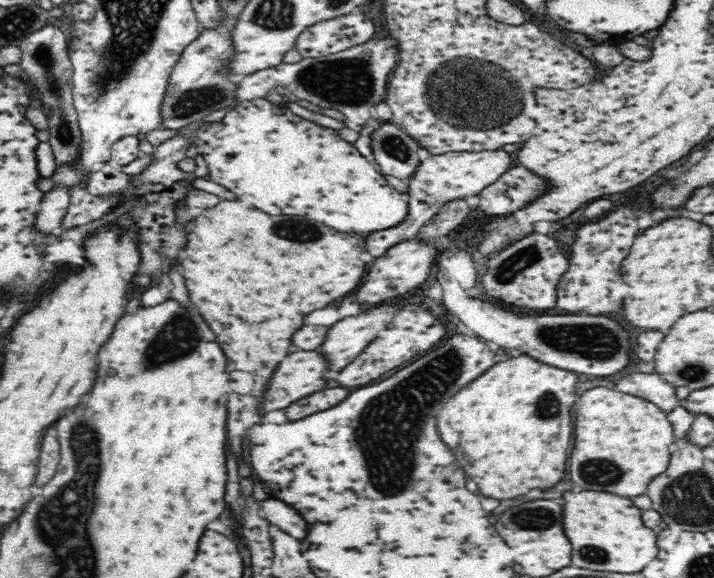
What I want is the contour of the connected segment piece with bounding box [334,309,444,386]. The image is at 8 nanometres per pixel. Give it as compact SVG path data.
M404 310L394 318L389 330L384 330L354 362L340 370L334 380L338 380L344 386L364 386L386 372L392 372L398 366L404 366L406 362L418 358L418 354L426 354L438 340L444 338L444 328L438 324L437 318L429 310Z

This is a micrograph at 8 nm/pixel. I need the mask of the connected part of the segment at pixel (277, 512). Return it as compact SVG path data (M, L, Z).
M269 496L260 502L260 512L262 518L276 524L286 534L301 540L306 538L306 534L308 534L306 520L292 505Z

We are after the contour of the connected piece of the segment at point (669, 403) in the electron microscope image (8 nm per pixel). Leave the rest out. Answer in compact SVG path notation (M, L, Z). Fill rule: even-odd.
M634 372L630 376L624 376L618 384L618 390L646 398L660 406L666 414L676 410L679 406L679 400L676 396L675 386L666 382L662 377L654 373Z

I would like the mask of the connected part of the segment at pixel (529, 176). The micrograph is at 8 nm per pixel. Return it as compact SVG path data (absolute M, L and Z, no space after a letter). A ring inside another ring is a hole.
M516 164L506 170L494 184L479 192L478 210L491 218L510 216L516 210L522 210L542 198L548 192L550 184L538 172Z

